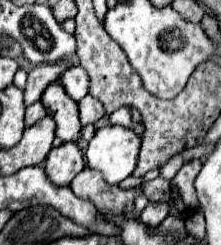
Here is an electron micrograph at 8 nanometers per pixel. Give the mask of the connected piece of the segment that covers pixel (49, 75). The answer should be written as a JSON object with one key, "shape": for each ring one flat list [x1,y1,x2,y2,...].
{"shape":[[58,63,58,65,40,65,40,67,34,67,30,73,28,73,28,85,24,89,24,105,32,105,36,101,40,101,44,89,56,81,60,69,68,69,70,65,68,63]]}

